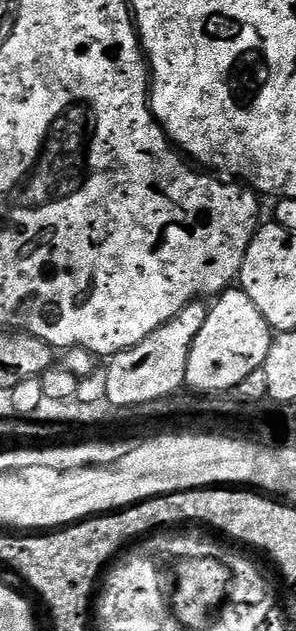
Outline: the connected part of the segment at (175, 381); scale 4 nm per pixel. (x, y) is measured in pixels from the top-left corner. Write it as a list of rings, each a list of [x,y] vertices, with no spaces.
[[[203,300],[191,301],[174,319],[170,319],[158,331],[146,335],[142,343],[130,347],[121,353],[115,353],[106,366],[106,400],[117,410],[145,405],[163,397],[172,397],[186,385],[186,367],[190,347],[206,323],[209,306]]]

